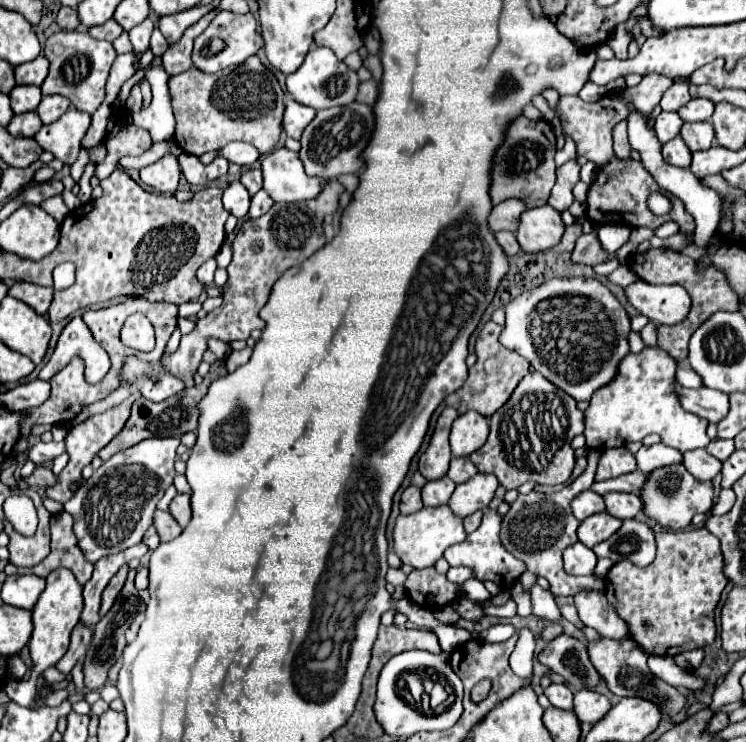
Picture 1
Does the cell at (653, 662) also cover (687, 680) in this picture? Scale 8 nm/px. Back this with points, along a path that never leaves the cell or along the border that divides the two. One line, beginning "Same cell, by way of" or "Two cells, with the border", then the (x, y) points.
Same cell, by way of (670, 673)

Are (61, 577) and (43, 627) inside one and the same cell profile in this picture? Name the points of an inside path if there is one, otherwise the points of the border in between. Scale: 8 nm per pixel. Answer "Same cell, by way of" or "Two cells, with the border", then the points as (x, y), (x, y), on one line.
Same cell, by way of (54, 592), (37, 616)

